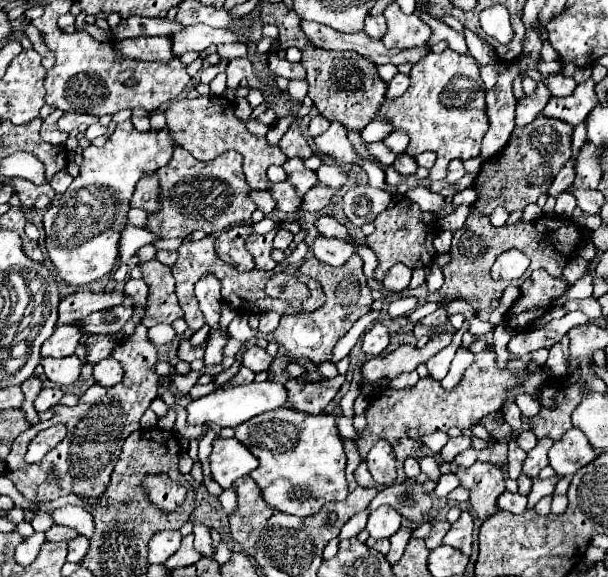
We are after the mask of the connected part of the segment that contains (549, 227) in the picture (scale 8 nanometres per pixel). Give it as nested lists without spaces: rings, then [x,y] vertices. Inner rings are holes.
[[[473,209],[463,225],[453,235],[453,245],[451,245],[451,263],[443,267],[445,283],[439,289],[439,293],[427,293],[425,301],[439,301],[439,297],[447,295],[459,295],[463,297],[475,311],[489,309],[491,301],[501,299],[503,291],[507,285],[521,287],[523,281],[528,278],[533,270],[545,269],[553,277],[563,277],[563,269],[571,263],[571,259],[577,255],[577,245],[587,237],[587,229],[575,225],[569,217],[559,217],[559,215],[541,215],[537,221],[517,221],[513,225],[503,225],[503,227],[493,227],[489,217]],[[507,249],[519,249],[523,251],[531,264],[523,277],[517,281],[493,281],[491,278],[491,265],[495,259],[507,251]]]

